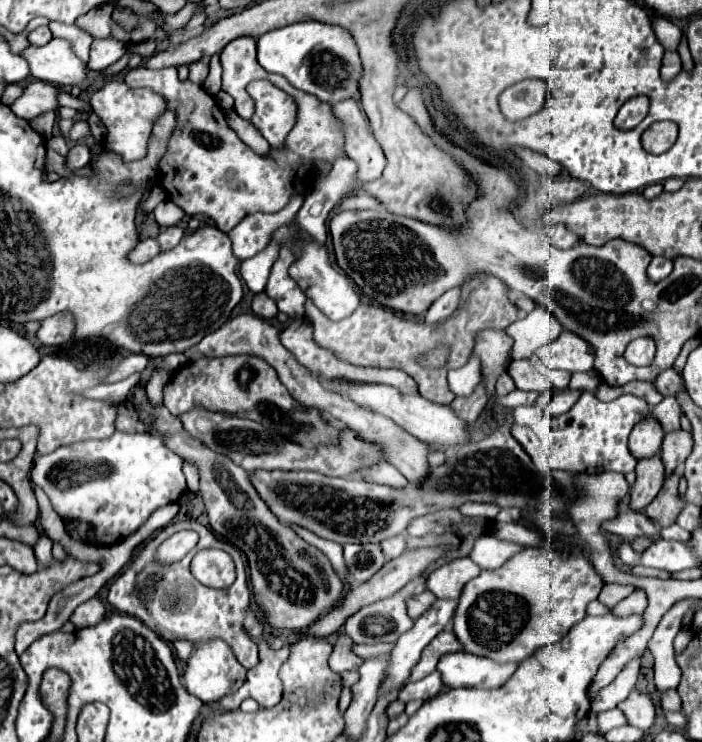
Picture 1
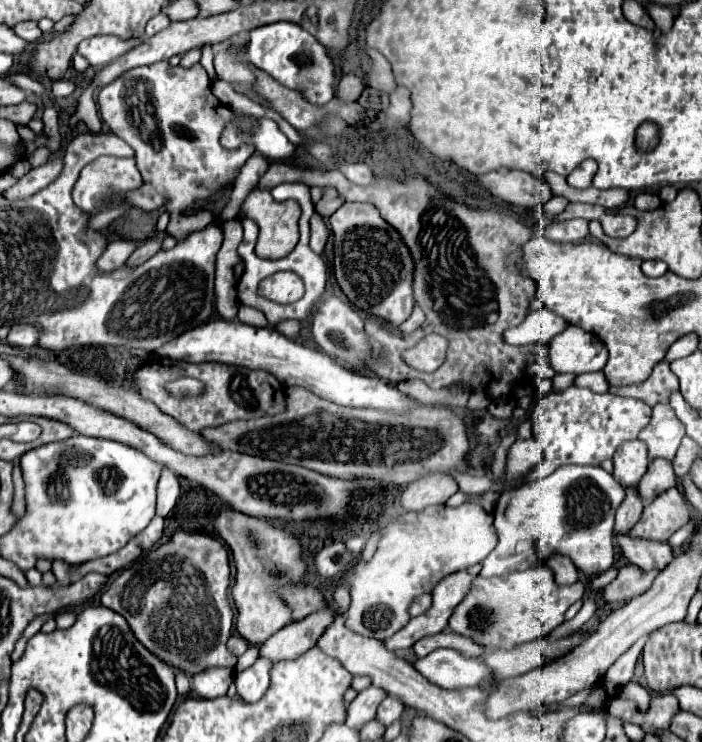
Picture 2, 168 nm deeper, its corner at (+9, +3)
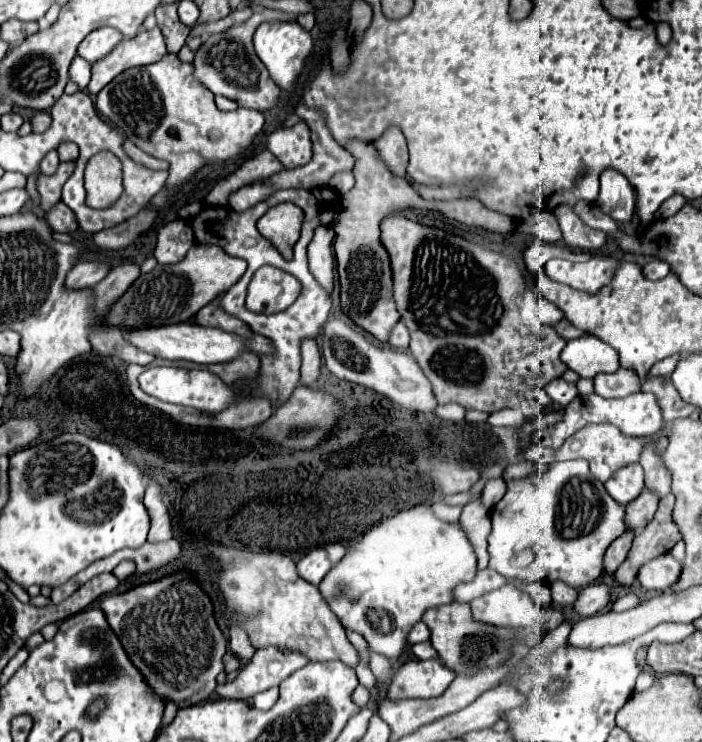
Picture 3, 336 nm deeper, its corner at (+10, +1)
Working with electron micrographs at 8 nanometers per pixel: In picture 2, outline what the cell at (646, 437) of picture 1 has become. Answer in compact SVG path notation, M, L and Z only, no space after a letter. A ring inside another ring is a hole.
M630 440L614 452L614 478L622 488L634 488L648 470L648 452L644 442Z

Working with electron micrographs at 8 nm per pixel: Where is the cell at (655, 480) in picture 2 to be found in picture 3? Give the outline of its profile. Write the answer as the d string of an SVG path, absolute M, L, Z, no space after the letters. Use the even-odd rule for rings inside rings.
M643 488L641 496L637 496L637 500L631 500L627 504L625 526L641 532L649 524L649 520L655 516L657 504L659 504L659 496L649 488Z

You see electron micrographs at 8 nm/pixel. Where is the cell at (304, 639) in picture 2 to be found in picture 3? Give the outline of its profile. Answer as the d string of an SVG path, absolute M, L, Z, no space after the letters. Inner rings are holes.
M277 646L261 648L243 666L237 678L233 682L219 684L215 688L215 694L219 698L249 700L253 694L281 684L281 680L303 668L307 662L309 658L305 658L305 654L297 650L281 650Z

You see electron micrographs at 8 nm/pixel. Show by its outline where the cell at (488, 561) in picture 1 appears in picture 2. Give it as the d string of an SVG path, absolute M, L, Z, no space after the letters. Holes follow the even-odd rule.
M560 466L550 476L508 490L496 500L494 528L498 532L498 544L488 554L488 558L484 558L480 576L490 578L510 574L514 570L528 570L530 566L546 564L548 558L554 554L570 558L584 576L602 574L614 562L614 534L630 534L638 518L642 516L642 508L644 504L640 502L636 490L624 490L614 480L614 476L600 466ZM540 540L542 558L538 554Z

